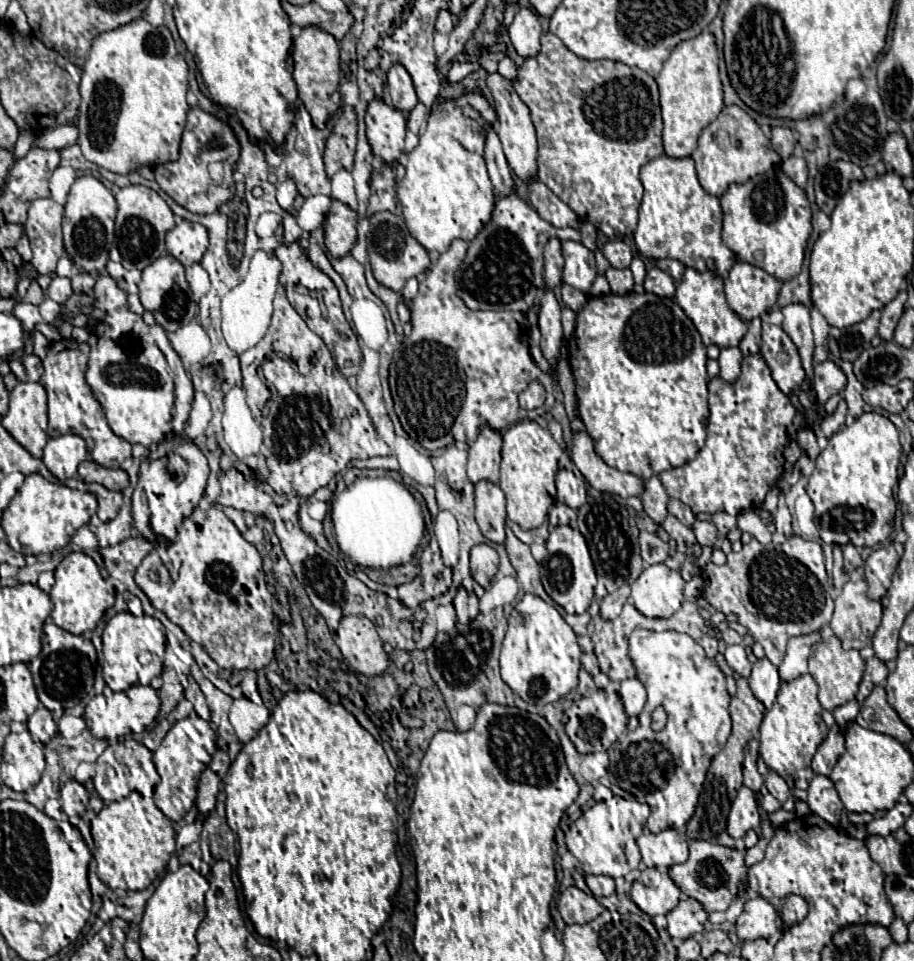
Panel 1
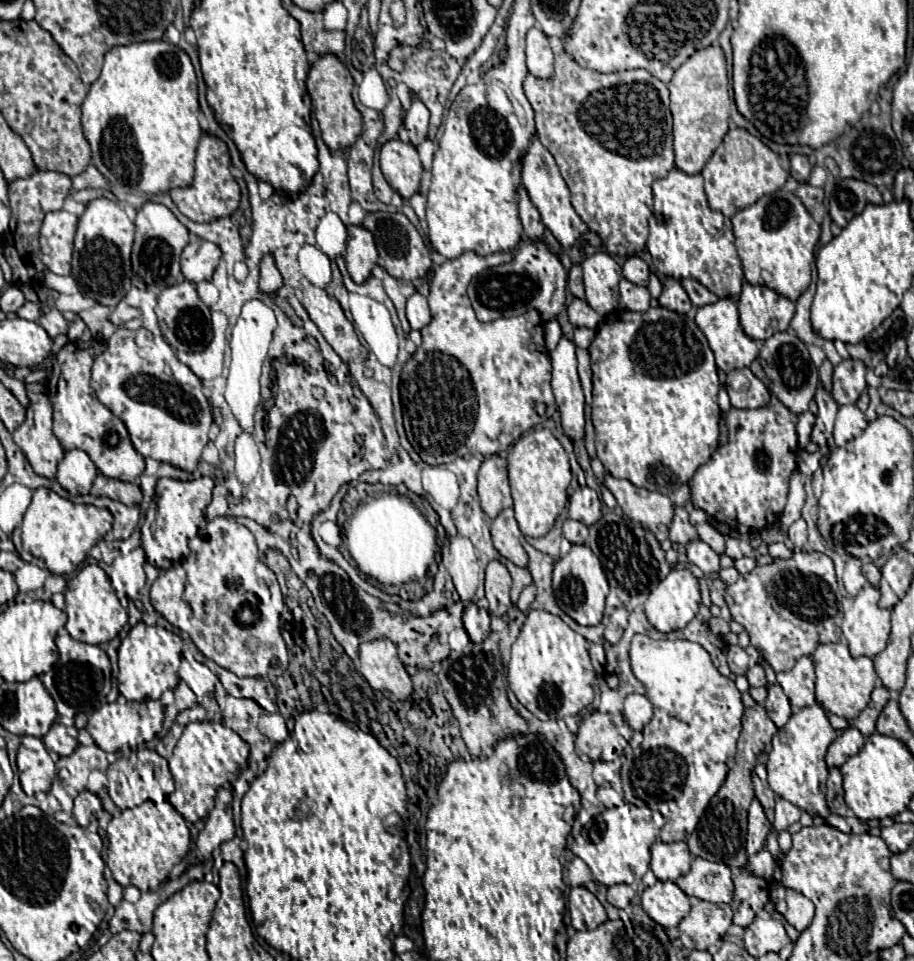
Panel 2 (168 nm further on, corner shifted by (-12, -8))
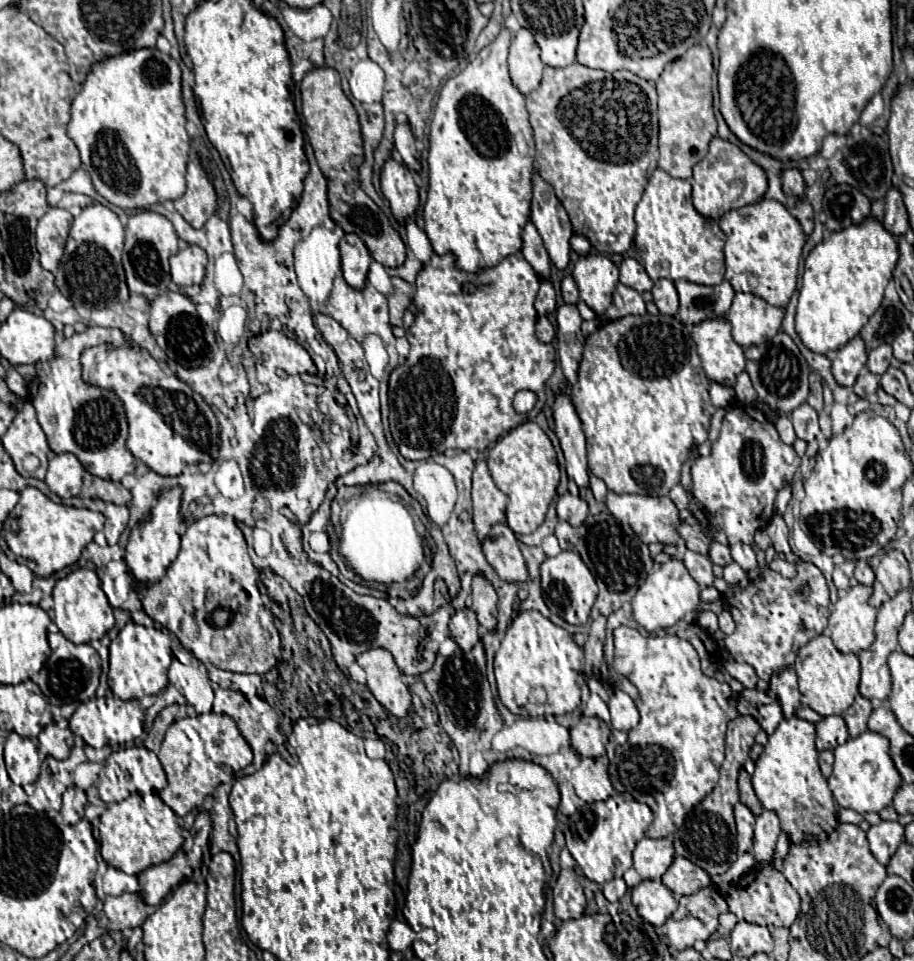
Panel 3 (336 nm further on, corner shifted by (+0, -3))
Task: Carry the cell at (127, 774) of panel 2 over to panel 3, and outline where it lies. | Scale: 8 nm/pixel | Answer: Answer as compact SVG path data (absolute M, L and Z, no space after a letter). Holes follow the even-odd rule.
M135 746L112 752L106 759L105 766L100 773L98 792L106 804L121 802L132 793L146 794L151 789L159 792L166 785L166 775L157 755L144 746Z

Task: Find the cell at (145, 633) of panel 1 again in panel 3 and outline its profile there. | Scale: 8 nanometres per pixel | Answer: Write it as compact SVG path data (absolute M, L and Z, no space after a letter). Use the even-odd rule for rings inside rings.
M128 621L118 637L110 643L110 673L108 685L120 699L142 699L144 695L156 695L168 685L168 665L172 663L170 637L154 627L144 627ZM166 659L166 665L162 663Z

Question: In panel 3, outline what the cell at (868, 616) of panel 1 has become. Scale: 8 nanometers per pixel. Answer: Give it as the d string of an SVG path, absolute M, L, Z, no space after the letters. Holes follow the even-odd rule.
M858 583L836 601L834 611L828 619L828 627L838 651L860 653L872 645L876 607L868 603L870 595L872 587Z

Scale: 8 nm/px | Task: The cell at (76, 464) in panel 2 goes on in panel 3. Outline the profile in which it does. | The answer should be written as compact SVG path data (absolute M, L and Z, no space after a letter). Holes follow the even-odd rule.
M62 453L50 459L50 467L44 481L52 493L56 493L62 499L68 499L80 493L82 473L84 467L80 465L80 461L72 453Z

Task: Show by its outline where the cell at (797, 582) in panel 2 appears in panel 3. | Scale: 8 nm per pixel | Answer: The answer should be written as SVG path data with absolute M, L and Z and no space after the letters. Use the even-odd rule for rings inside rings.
M798 561L796 577L792 579L766 569L762 581L750 581L742 589L738 589L738 585L728 585L728 591L724 593L724 607L732 613L736 623L734 635L724 639L728 651L736 661L750 663L756 669L756 675L768 681L776 669L794 665L796 653L802 645L812 637L822 635L828 625L830 597L822 571L810 561Z

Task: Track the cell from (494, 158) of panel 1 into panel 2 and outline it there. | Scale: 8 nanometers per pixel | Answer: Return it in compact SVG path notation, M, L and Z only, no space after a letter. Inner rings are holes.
M520 188L520 220L524 226L524 236L526 238L544 238L544 224L540 220L540 214L536 206L530 202L528 192Z

